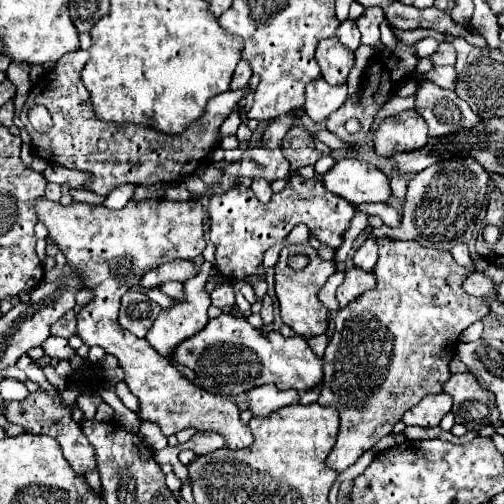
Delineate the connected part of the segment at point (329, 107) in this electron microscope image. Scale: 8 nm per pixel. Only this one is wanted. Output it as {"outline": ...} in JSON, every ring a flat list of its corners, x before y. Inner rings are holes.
{"outline":[[324,78,314,80,306,86,304,112,314,120,322,122,346,102,346,86,330,86]]}

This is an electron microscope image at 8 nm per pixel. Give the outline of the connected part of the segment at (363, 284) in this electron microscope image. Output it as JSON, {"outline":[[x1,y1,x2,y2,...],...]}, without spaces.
{"outline":[[350,266,350,268,346,268,346,278,340,284,336,298,338,298,340,306,346,306,348,302,352,302,360,294,372,290,374,286,376,286,376,276,372,276,372,272,364,272,362,268]]}

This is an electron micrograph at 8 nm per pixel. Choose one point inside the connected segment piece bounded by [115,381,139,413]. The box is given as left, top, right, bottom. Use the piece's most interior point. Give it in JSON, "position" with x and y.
{"position":[128,399]}

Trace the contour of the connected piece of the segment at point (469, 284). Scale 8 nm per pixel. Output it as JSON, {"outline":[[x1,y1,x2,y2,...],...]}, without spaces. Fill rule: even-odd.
{"outline":[[474,272,474,274,470,274,470,276,464,278,464,290,468,294,472,294,472,296,478,296,478,298,484,298,484,296,494,298,492,296,492,288,494,288,492,282,486,276,478,274,478,272]]}

